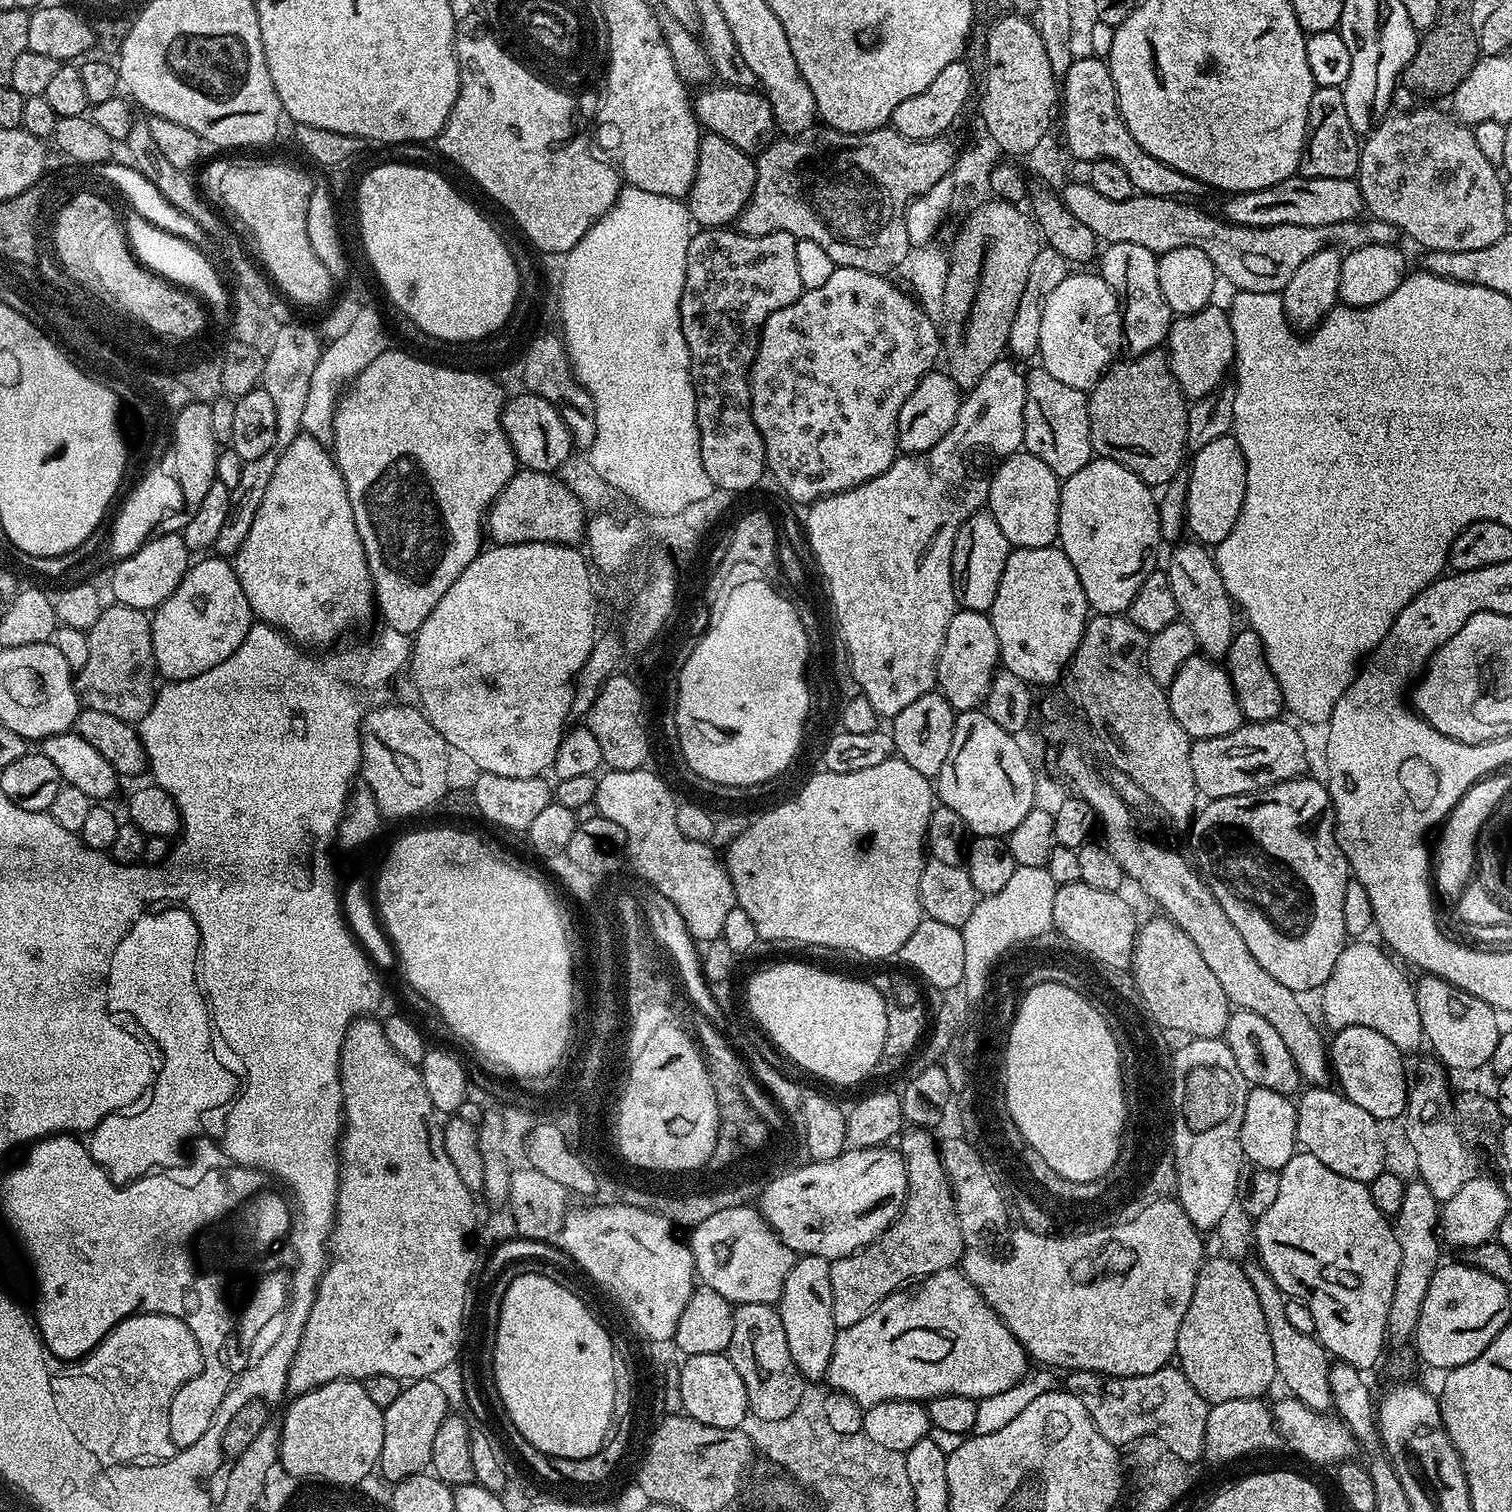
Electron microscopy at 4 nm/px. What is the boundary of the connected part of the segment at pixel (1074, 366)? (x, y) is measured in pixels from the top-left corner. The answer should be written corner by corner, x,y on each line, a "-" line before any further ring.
1088,270
1079,271
1082,272
1080,274
1076,274
1076,272
1069,273
1069,276
1064,278
1062,282
1058,283
1055,287
1049,289
1045,293
1046,298
1040,312
1040,322
1038,324
1038,350
1040,352
1041,360
1039,361
1041,367
1046,369
1048,374
1053,375
1053,377
1057,379
1058,382
1063,382
1066,384
1066,386
1071,386
1074,389
1082,389
1086,392
1089,391
1093,385
1095,385
1097,381
1101,379
1104,373
1107,372
1108,368
1111,367
1111,364
1115,361
1116,357
1114,356
1117,354
1120,348
1120,344
1122,348
1124,335
1122,308
1120,305
1119,297
1117,296
1113,285
1106,283
1106,281
1100,277
1099,273
1092,272
1092,274
1090,274
1084,271

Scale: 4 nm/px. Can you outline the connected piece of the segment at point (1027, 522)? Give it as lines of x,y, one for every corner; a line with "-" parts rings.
1021,450
997,463
988,482
986,508
994,522
1002,526
1002,534
1006,534
1012,548
1050,548
1057,543
1060,534
1060,485
1054,470
1050,470
1042,458
1029,452

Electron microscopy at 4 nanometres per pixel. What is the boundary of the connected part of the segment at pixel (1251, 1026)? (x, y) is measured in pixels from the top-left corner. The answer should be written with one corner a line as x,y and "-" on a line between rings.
1236,1010
1228,1017
1226,1039
1234,1054
1234,1062
1238,1062
1238,1070
1248,1080
1249,1085
1274,1090
1289,1098
1301,1091
1302,1081
1298,1066
1294,1066
1294,1058
1290,1058
1290,1050
1286,1050
1286,1042
1278,1035
1278,1030
1262,1018
1262,1014

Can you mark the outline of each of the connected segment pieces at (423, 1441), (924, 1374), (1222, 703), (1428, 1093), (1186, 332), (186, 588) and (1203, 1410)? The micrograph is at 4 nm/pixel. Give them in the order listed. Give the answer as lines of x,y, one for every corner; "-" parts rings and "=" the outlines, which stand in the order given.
435,1379
413,1380
401,1387
398,1399
390,1407
384,1409
384,1429
382,1430
382,1454
378,1465
379,1475
384,1475
388,1482
402,1478
410,1478
414,1474
425,1471
431,1465
430,1450
434,1450
434,1437
438,1435
438,1426
450,1415
448,1396
=
945,1268
938,1274
926,1276
865,1312
868,1313
861,1320
837,1331
826,1377
829,1389
854,1398
864,1409
887,1400
927,1402
939,1396
965,1396
985,1402
991,1396
1010,1391
1028,1372
1030,1357
1018,1338
1010,1334
1002,1318
981,1298
963,1271
956,1268
=
1203,654
1192,656
1182,662
1182,670
1174,674
1171,684
1166,688
1170,710
1174,718
1178,718
1178,726
1182,726
1182,730
1186,730
1193,741
1230,734
1242,724
1238,698
1234,694
1228,673
1216,664
1219,663
1215,659
=
1436,1060
1424,1063
1413,1079
1408,1093
1407,1110
1402,1119
1406,1136
1415,1151
1419,1179
1430,1186
1430,1192
1436,1200
1449,1200
1467,1182
1479,1173
1473,1158
1473,1151
1468,1148
1460,1136
1456,1124
1455,1101
1452,1089
1448,1084
1445,1067
=
1209,306
1197,312
1177,315
1172,321
1171,330
1168,331
1166,355
1170,370
1174,374
1180,391
1184,393
1185,397
1199,398
1221,387
1223,380
1220,379
1223,378
1224,371
1227,368
1229,371
1233,367
1236,355
1236,343
1234,342
1232,327
1228,321
1227,311
1223,307
1215,308
1215,306
=
215,554
197,560
200,561
189,567
178,590
151,617
156,671
168,682
189,680
230,658
242,646
254,623
252,607
246,594
242,594
235,567
=
1165,1366
1154,1370
1154,1374
1141,1376
1101,1376
1099,1372
1073,1371
1067,1376
1066,1391
1086,1406
1106,1442
1123,1446
1139,1436
1155,1438
1188,1464
1195,1465
1196,1459
1203,1457
1210,1405
1190,1386
1190,1378
1179,1367

